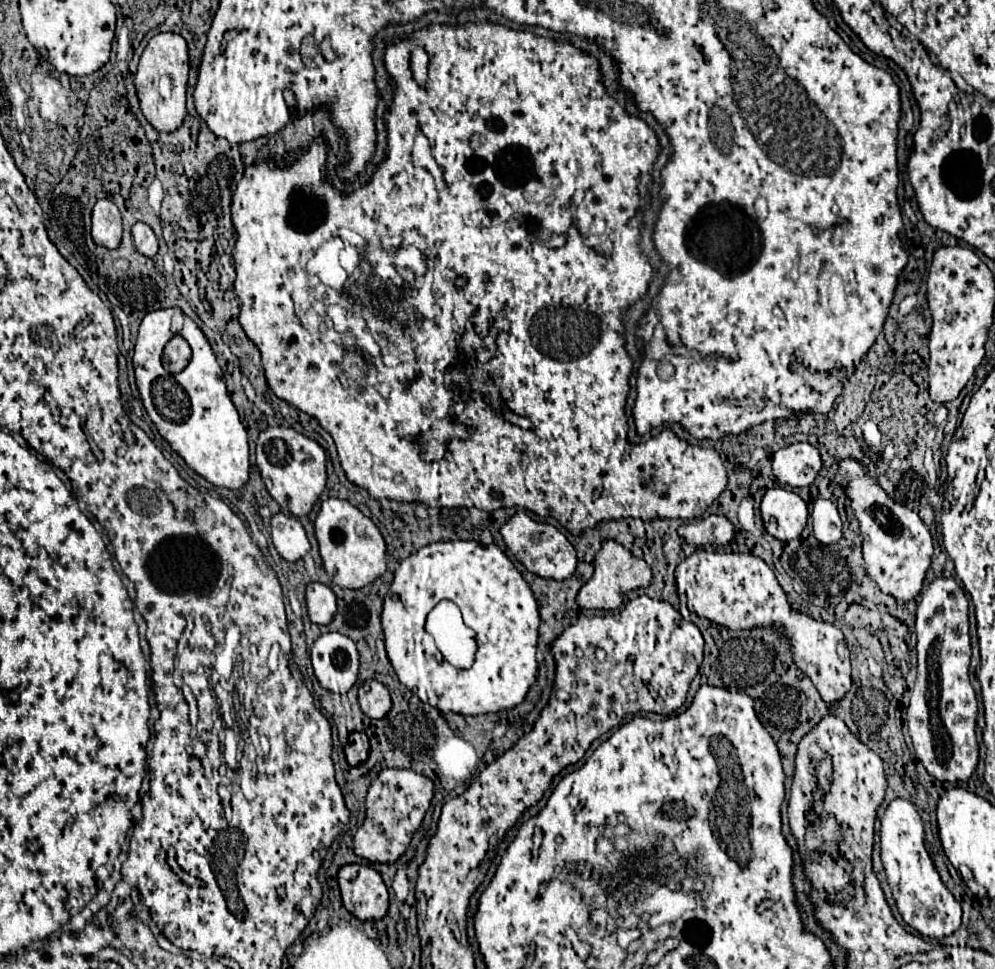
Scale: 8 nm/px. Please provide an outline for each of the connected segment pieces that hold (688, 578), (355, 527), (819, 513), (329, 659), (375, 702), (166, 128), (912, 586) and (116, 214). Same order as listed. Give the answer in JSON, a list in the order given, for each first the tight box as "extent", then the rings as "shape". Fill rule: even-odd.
[{"extent":[676,550,851,706],"shape":[[[696,550],[678,566],[676,588],[680,594],[684,592],[688,610],[720,626],[746,630],[756,626],[780,624],[792,640],[796,666],[806,672],[806,676],[810,676],[828,706],[842,700],[844,694],[851,689],[850,650],[842,632],[834,624],[794,612],[786,602],[786,594],[780,588],[774,572],[766,566],[764,560],[752,554]]]},{"extent":[314,498,386,590],"shape":[[[326,498],[316,516],[314,530],[316,530],[324,568],[334,584],[342,588],[358,590],[384,574],[386,570],[384,538],[376,528],[376,524],[368,516],[364,516],[358,508],[354,508],[348,500]]]},{"extent":[812,498,842,544],"shape":[[[816,498],[812,508],[812,530],[822,544],[836,544],[842,538],[842,520],[834,502]]]},{"extent":[310,632,358,694],"shape":[[[340,632],[322,634],[312,644],[310,660],[322,688],[346,694],[354,686],[358,676],[358,650],[348,636]]]},{"extent":[358,680,392,718],"shape":[[[366,680],[358,690],[358,702],[366,716],[382,718],[392,708],[392,700],[388,688],[376,680]]]},{"extent":[134,32,188,132],"shape":[[[166,32],[156,34],[148,46],[144,48],[138,70],[134,76],[136,94],[140,100],[140,110],[144,118],[158,130],[158,132],[174,132],[180,128],[184,116],[186,116],[186,80],[188,80],[188,48],[186,40],[180,34]],[[164,76],[170,76],[170,92],[162,94],[162,80]]]},{"extent":[836,458,932,600],"shape":[[[842,458],[836,470],[836,484],[844,490],[854,516],[860,524],[860,538],[864,550],[864,562],[868,576],[880,586],[882,592],[892,594],[898,600],[912,600],[924,582],[926,570],[932,558],[932,534],[920,516],[894,502],[882,486],[868,474],[868,468],[856,458]]]},{"extent":[92,200,122,248],"shape":[[[98,200],[92,210],[92,238],[96,244],[116,248],[122,238],[122,216],[112,200]]]}]

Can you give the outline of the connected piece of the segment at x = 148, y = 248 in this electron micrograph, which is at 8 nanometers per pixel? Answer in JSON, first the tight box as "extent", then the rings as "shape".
{"extent":[132,222,158,258],"shape":[[[136,222],[132,226],[132,240],[134,240],[134,246],[140,254],[152,258],[156,252],[158,252],[158,240],[156,240],[156,234],[152,232],[152,228],[144,222]]]}

